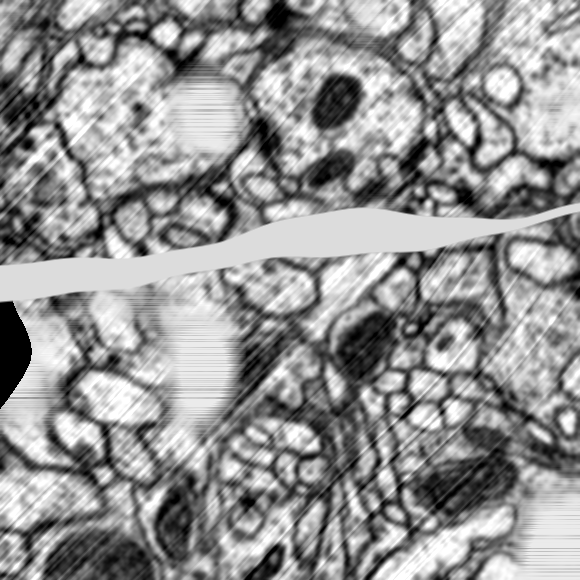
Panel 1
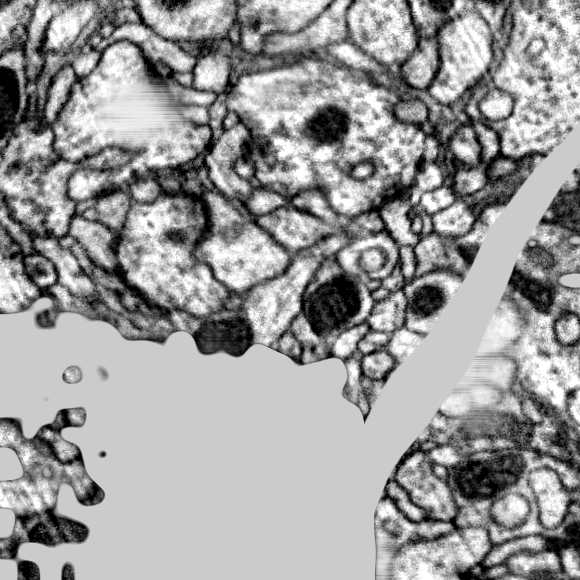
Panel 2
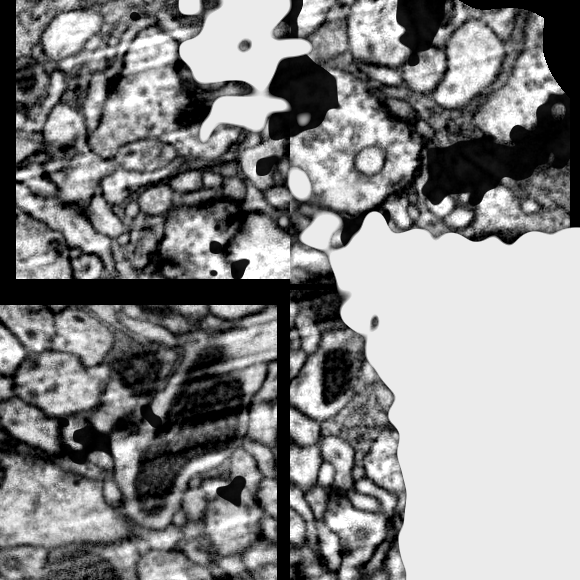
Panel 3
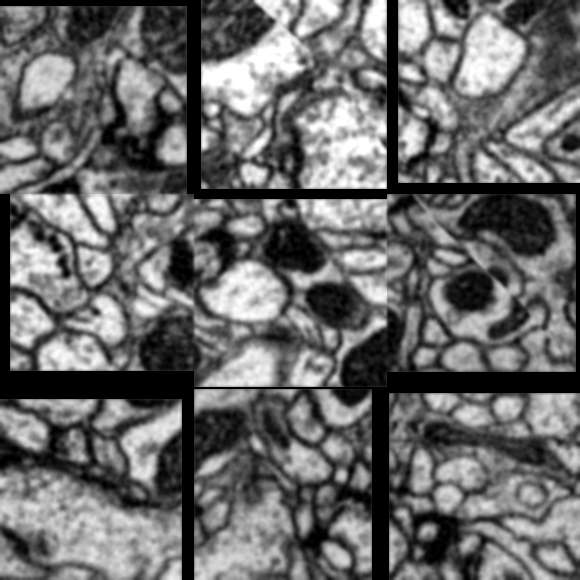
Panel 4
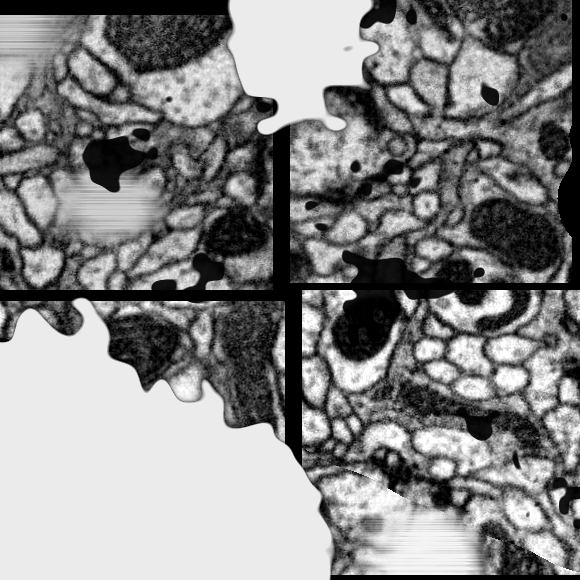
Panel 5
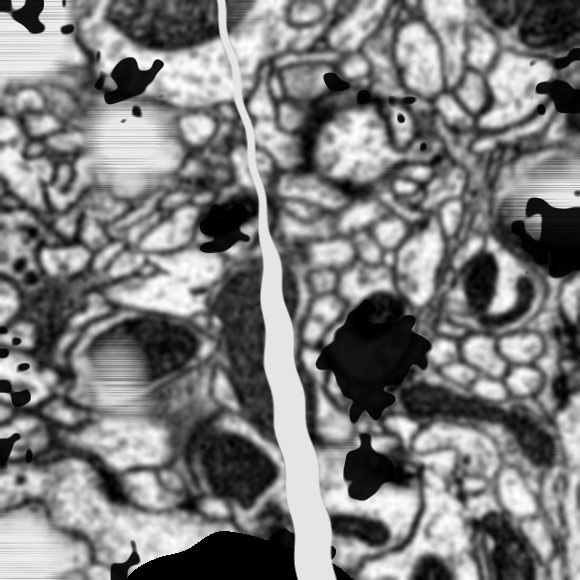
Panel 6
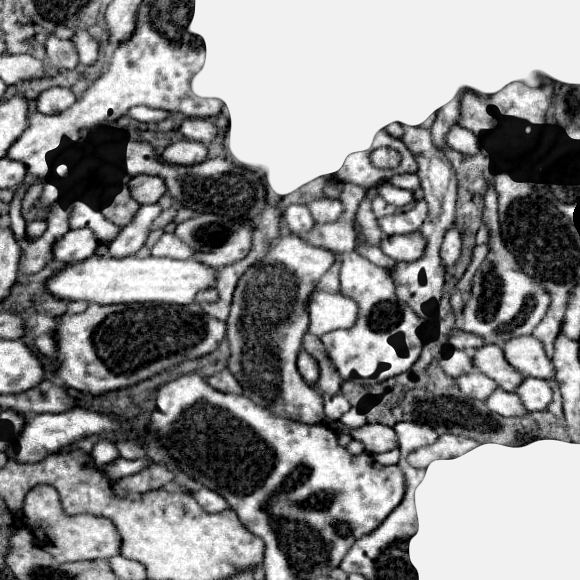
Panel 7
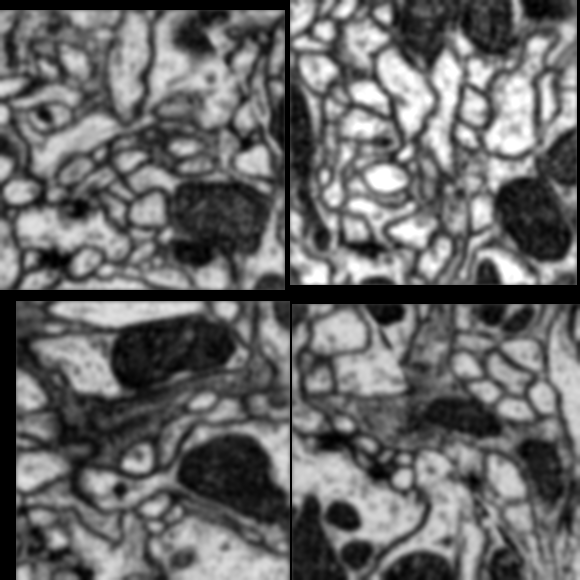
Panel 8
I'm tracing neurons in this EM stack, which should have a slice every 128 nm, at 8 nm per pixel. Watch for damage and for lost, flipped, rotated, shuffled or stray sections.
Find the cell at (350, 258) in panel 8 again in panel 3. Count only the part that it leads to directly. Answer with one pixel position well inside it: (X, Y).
(330, 379)

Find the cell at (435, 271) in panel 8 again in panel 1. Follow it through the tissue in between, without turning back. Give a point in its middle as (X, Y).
(441, 194)

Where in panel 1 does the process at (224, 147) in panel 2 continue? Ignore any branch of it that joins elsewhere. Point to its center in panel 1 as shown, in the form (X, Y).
(265, 189)

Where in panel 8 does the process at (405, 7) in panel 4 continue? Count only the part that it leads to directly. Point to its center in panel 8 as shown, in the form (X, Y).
(412, 99)

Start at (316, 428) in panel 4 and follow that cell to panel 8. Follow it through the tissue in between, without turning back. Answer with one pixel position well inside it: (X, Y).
(321, 383)

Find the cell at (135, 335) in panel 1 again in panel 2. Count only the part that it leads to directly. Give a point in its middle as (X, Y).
(70, 274)

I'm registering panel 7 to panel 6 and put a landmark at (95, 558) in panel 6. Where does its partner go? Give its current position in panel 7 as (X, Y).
(99, 546)

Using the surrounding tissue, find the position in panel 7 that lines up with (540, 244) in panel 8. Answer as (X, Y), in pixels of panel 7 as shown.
(551, 261)

